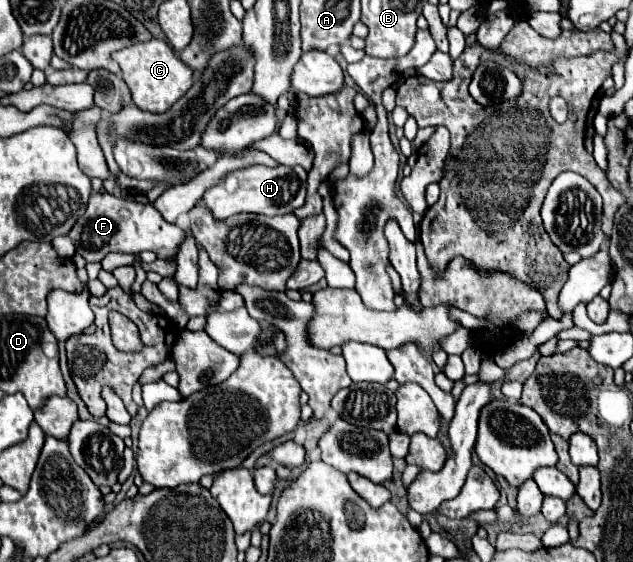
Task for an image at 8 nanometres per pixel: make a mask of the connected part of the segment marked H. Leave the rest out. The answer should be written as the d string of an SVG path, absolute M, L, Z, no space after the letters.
M248 166L226 174L202 196L202 206L214 214L214 220L226 220L238 212L282 216L301 207L306 200L306 170L302 166Z

